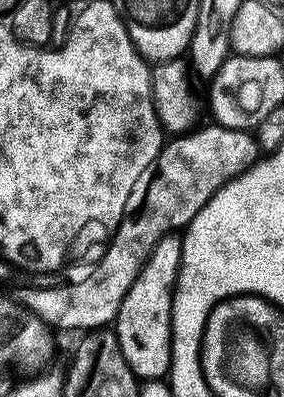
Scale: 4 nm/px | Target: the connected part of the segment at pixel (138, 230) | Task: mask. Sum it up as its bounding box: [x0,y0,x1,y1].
[97,126,260,277]

